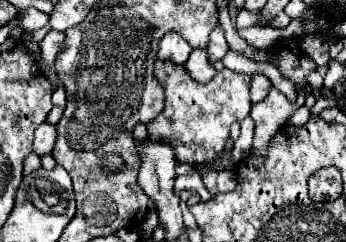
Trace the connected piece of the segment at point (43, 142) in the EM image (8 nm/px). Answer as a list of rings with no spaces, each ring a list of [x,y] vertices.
[[[40,125],[36,129],[36,137],[34,137],[34,153],[38,157],[50,153],[54,149],[54,141],[56,141],[56,127],[54,125]]]

